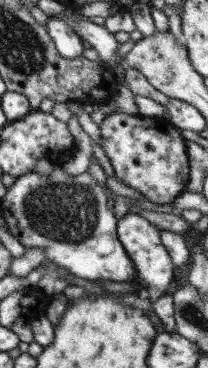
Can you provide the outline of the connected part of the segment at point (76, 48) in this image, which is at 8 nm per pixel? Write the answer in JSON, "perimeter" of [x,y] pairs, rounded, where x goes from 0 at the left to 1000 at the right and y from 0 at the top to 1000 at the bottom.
{"perimeter":[[[236,46],[221,82],[269,120],[274,141],[327,160],[404,147],[399,106],[308,54]]]}

